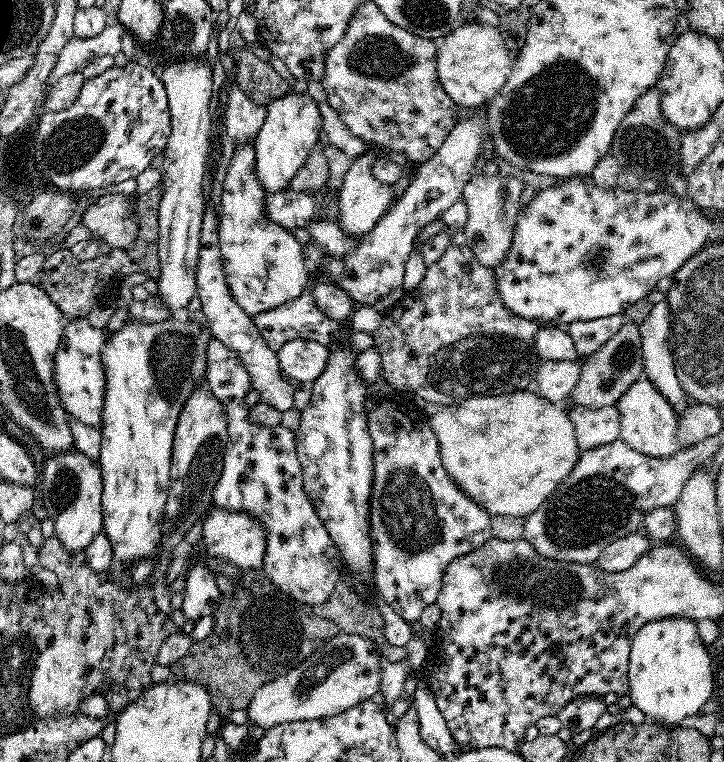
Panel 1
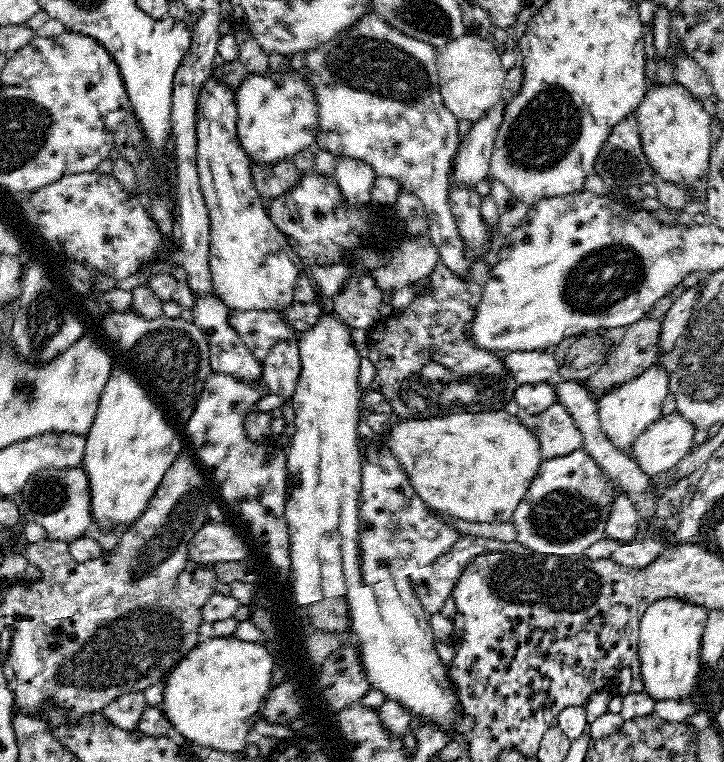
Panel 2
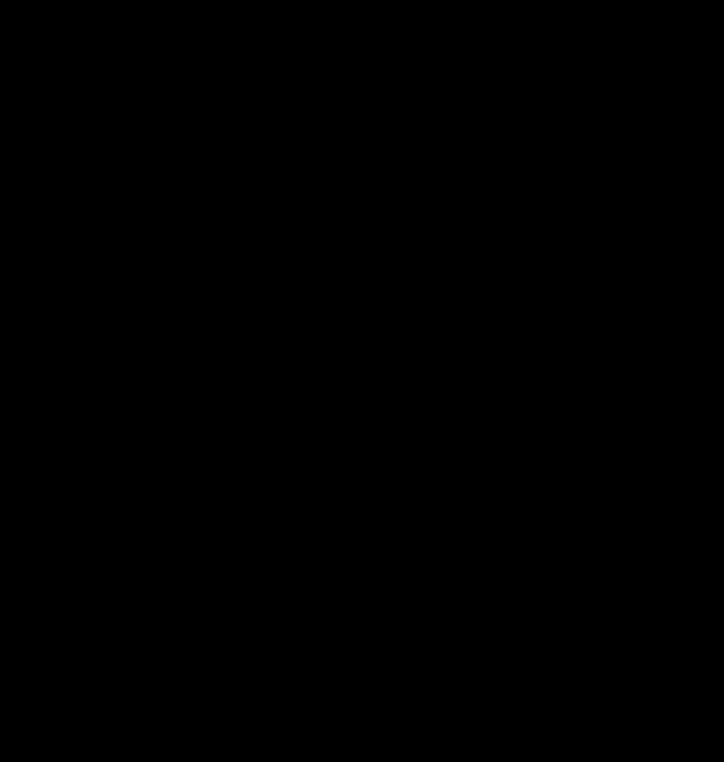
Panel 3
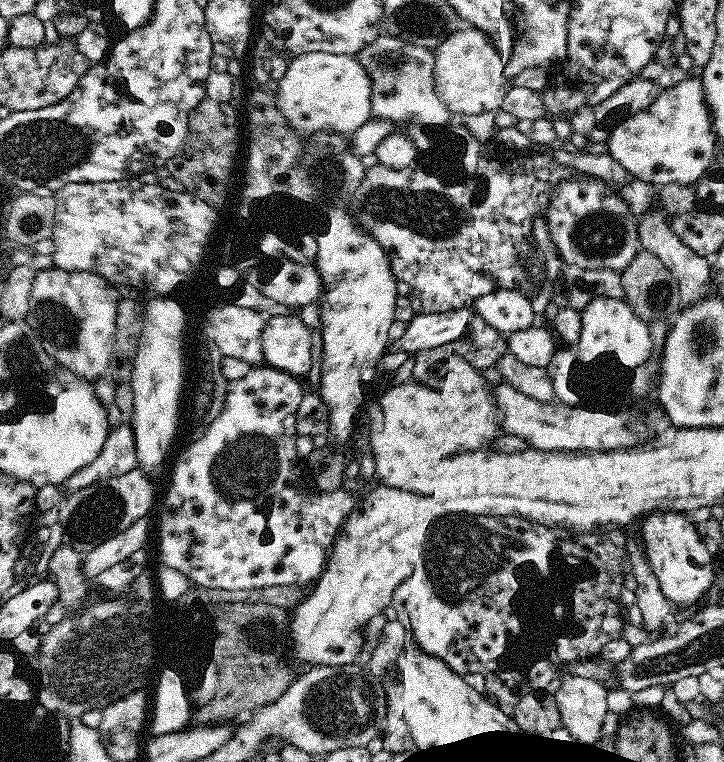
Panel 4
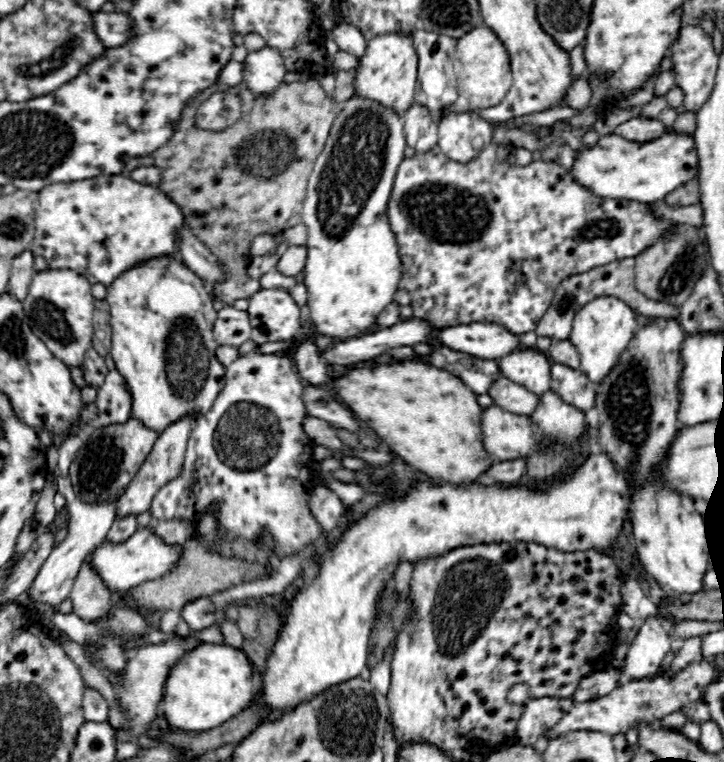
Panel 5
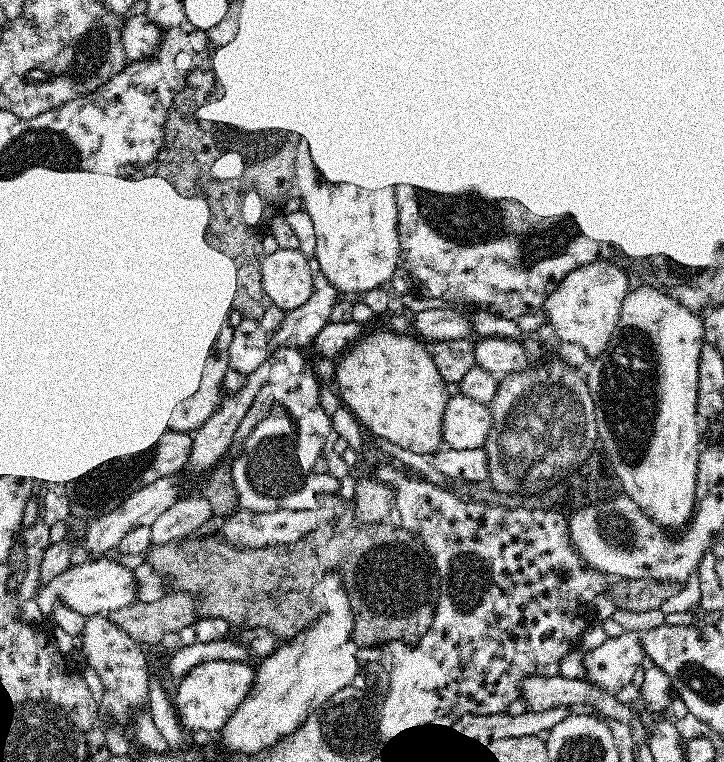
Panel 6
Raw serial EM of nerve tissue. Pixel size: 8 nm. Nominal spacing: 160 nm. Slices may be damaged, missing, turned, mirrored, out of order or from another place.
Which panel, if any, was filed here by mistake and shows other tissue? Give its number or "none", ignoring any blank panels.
none

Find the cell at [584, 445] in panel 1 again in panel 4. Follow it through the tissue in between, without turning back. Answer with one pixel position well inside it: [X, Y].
[535, 384]

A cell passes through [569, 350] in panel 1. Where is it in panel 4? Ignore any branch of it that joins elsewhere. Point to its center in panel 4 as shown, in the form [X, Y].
[508, 310]

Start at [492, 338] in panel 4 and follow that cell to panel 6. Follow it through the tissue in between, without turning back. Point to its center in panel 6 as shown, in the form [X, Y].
[453, 359]

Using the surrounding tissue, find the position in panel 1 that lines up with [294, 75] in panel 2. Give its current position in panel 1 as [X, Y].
[318, 76]

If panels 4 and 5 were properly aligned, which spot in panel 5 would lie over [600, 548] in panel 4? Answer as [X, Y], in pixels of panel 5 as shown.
[604, 565]

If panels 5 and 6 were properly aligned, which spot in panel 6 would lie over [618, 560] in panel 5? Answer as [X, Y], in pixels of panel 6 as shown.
[614, 545]

